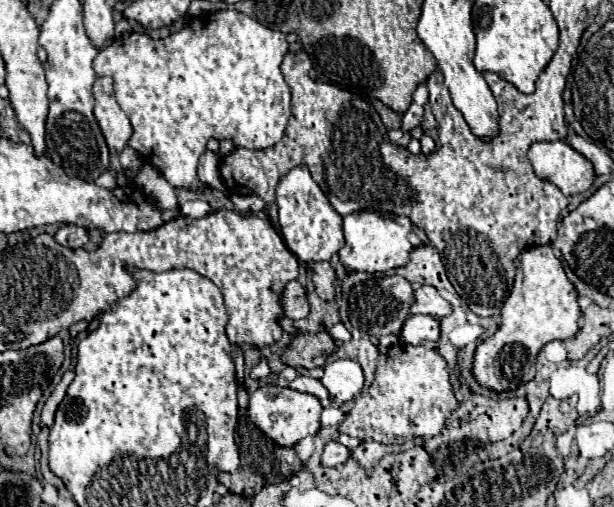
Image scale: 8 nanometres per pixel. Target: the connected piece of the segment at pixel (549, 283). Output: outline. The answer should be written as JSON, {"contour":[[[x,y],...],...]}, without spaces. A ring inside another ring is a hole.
{"contour":[[[532,247],[524,251],[516,259],[516,279],[514,287],[502,307],[500,313],[500,325],[496,333],[490,339],[484,339],[474,353],[474,365],[472,365],[472,375],[474,379],[484,385],[486,389],[496,389],[496,393],[502,391],[512,391],[528,381],[534,379],[536,375],[536,355],[540,349],[550,343],[550,341],[566,341],[572,339],[578,331],[578,319],[580,319],[580,307],[578,307],[578,295],[574,291],[574,285],[568,281],[560,259],[554,255],[552,247]]]}

